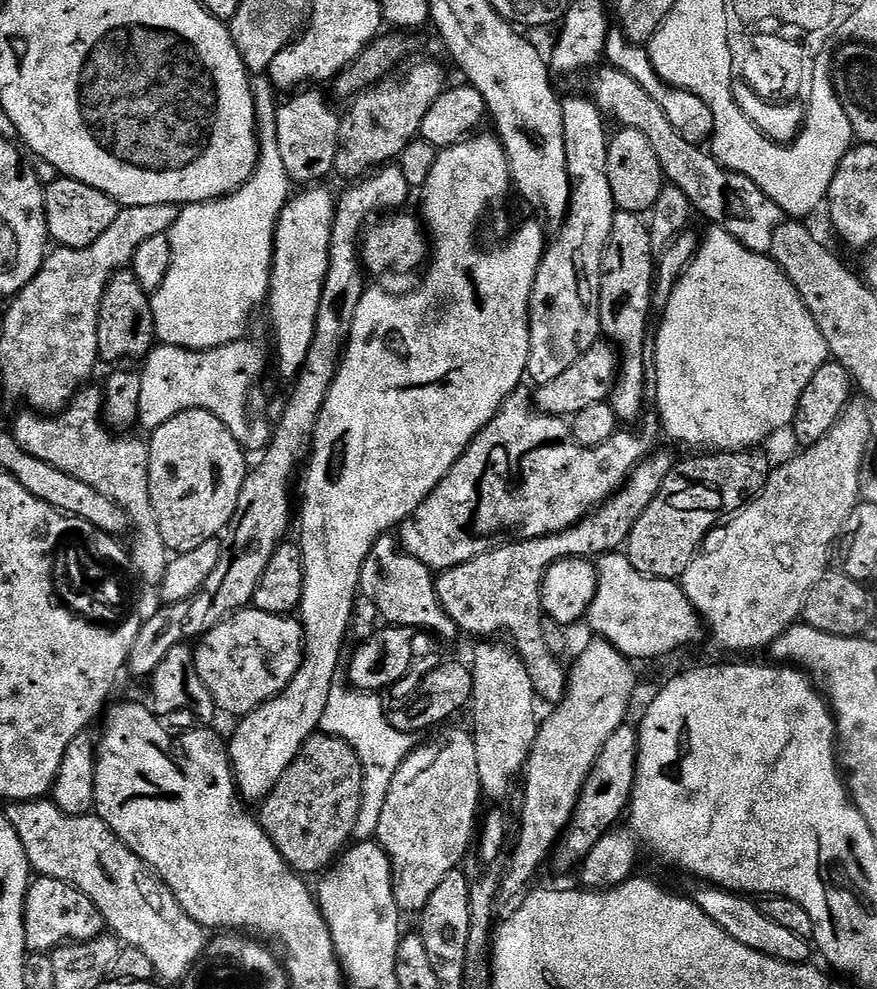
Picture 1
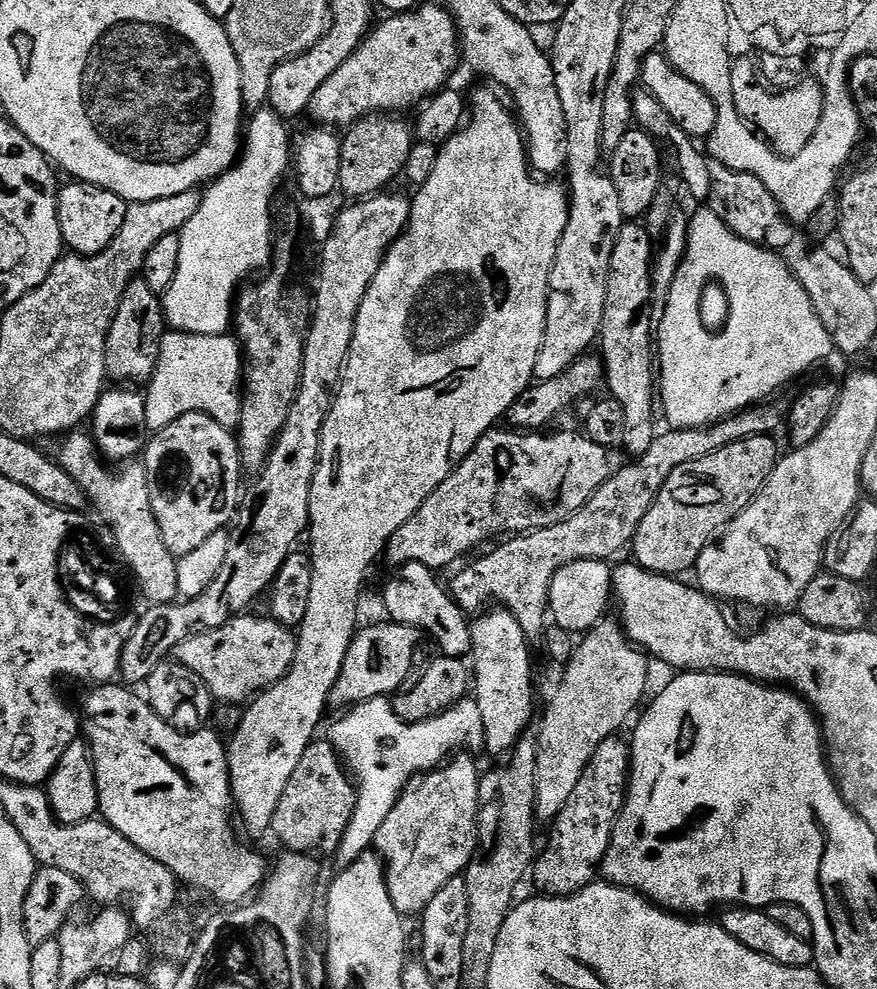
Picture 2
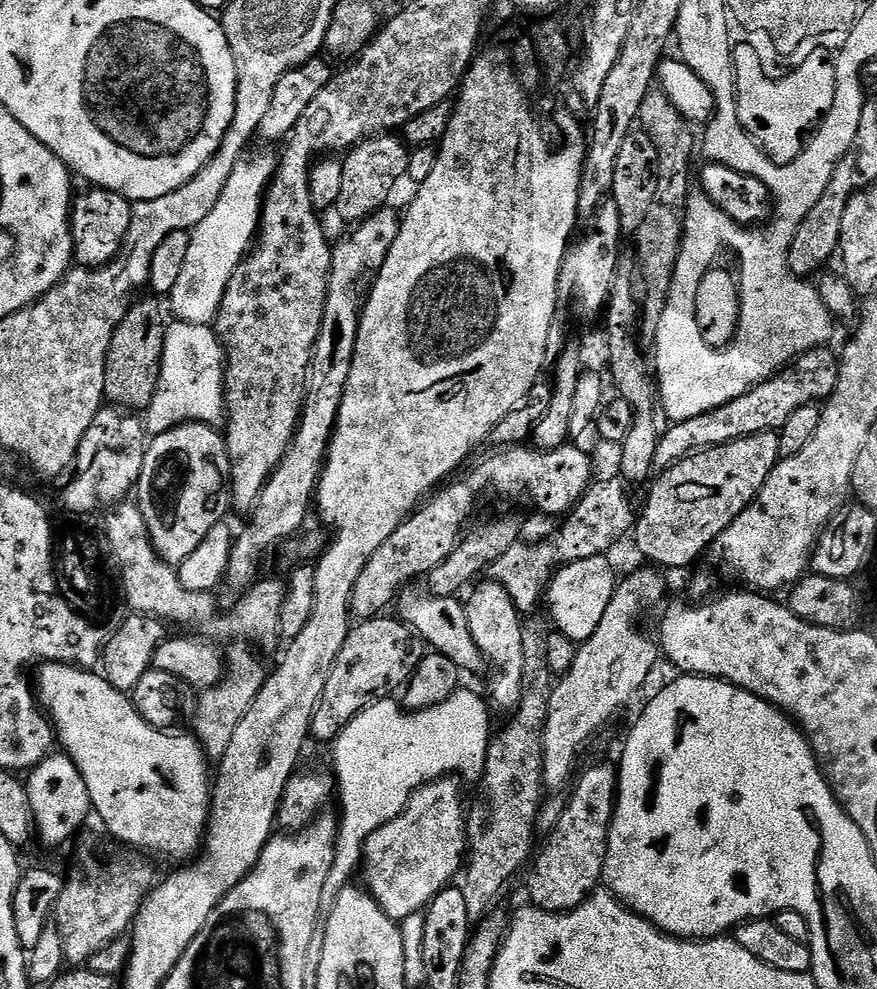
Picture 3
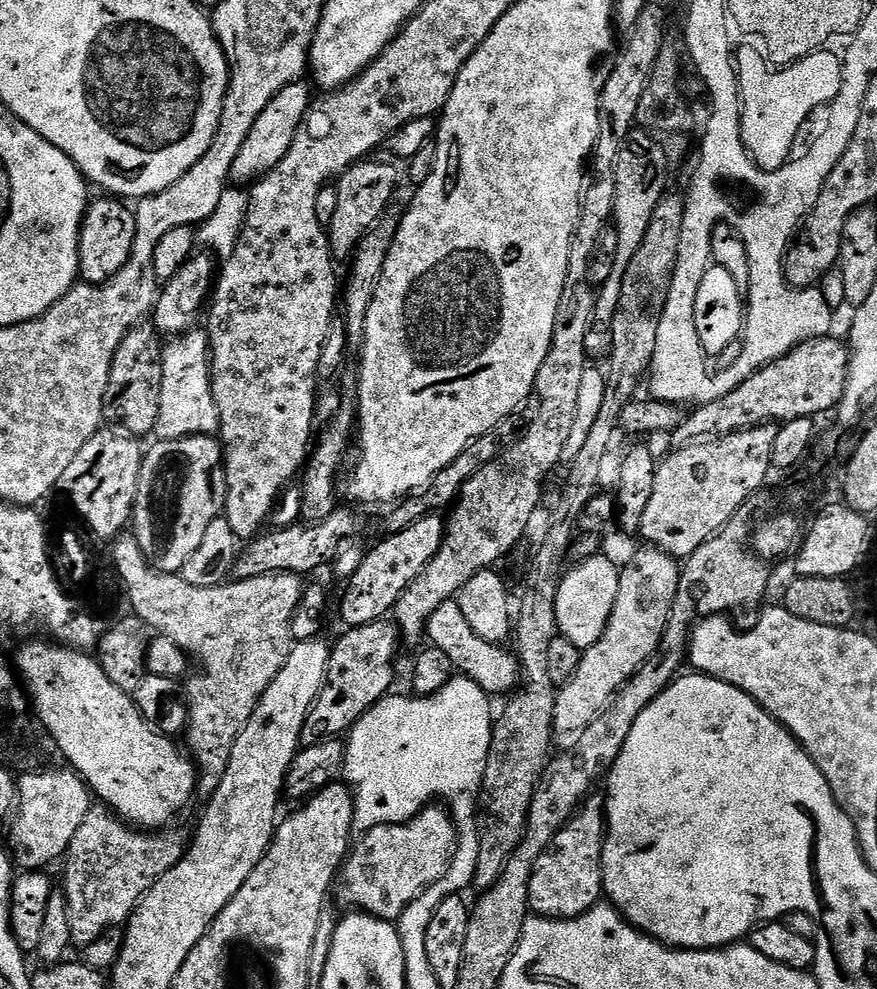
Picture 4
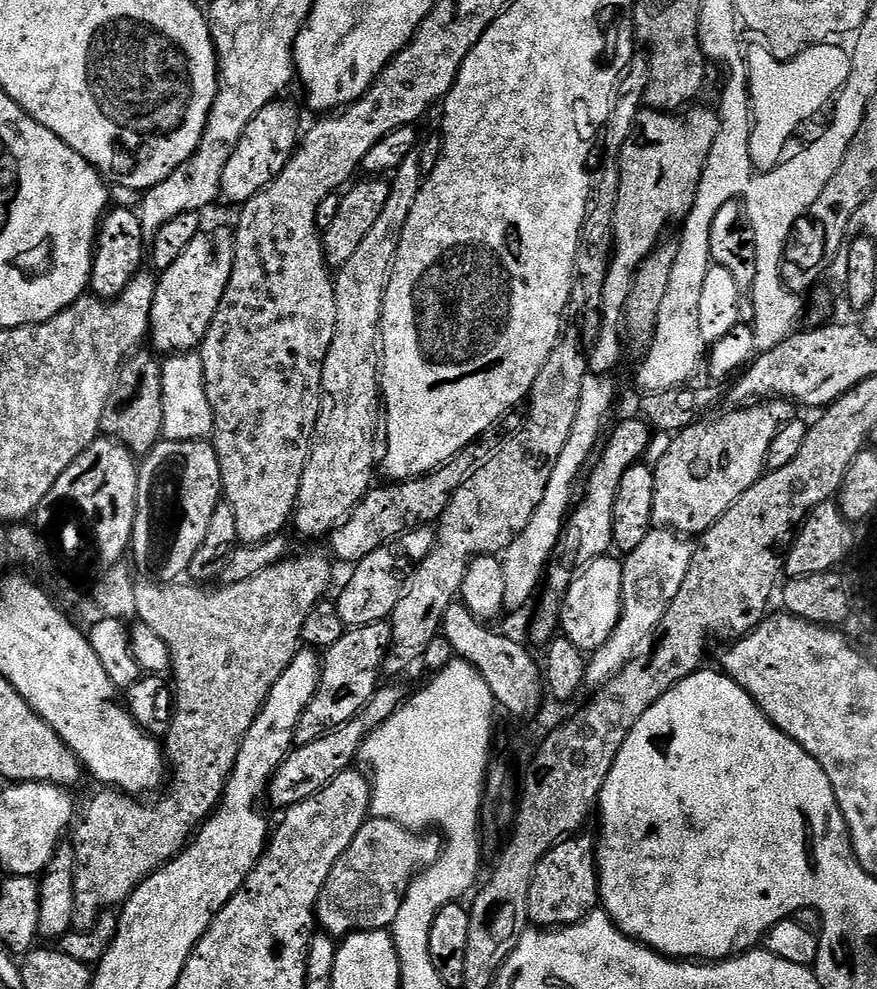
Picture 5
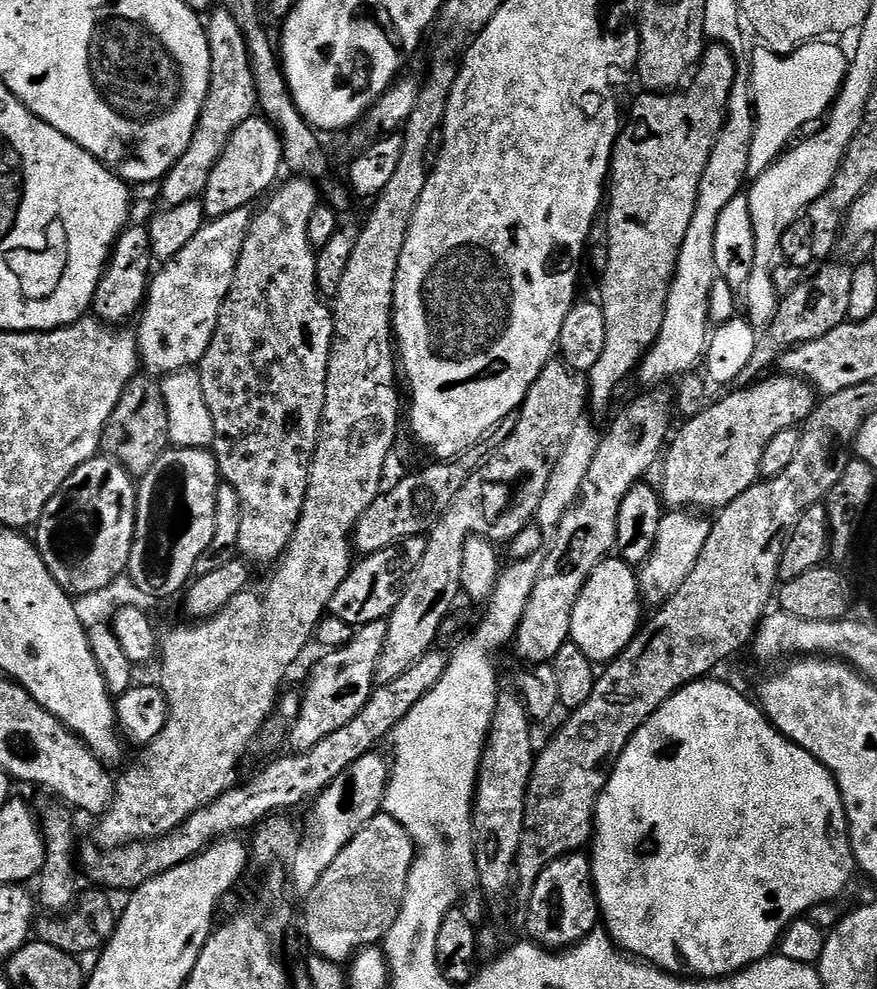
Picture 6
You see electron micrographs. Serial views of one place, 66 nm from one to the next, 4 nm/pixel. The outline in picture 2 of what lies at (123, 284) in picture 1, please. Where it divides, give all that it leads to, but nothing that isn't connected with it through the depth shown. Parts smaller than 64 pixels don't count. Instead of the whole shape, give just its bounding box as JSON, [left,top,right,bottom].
[103,278,166,384]

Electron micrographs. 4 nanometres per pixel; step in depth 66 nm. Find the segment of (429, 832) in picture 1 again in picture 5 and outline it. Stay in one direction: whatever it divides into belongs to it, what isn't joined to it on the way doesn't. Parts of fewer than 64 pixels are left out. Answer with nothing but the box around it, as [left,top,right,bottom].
[315,819,442,938]

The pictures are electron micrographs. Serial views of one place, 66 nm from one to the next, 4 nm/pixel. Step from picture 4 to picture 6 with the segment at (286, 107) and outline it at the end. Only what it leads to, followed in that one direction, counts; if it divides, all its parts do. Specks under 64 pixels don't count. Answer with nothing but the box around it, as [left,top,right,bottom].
[202,114,284,218]

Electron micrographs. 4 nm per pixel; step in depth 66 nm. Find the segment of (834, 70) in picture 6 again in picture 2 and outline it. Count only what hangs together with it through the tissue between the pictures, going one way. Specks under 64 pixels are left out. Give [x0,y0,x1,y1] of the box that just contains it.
[735,62,824,158]

